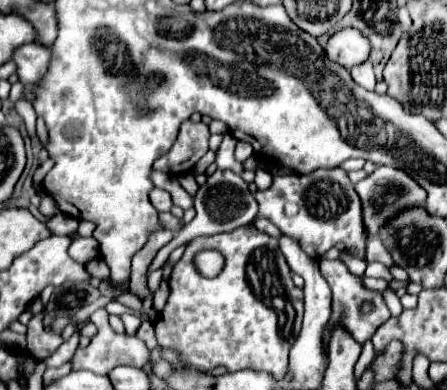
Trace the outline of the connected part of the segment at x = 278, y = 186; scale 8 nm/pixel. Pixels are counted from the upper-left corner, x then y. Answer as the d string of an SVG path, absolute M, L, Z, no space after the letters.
M341 167L317 169L309 175L277 175L269 189L255 193L255 199L259 203L257 219L261 219L261 217L269 219L273 225L277 225L281 229L283 235L295 239L309 257L313 257L313 259L321 257L325 251L329 251L339 241L345 245L345 251L349 251L365 261L365 249L367 249L369 237L367 237L365 223L363 223L361 197L357 195L355 185L349 181L347 171L343 171Z

